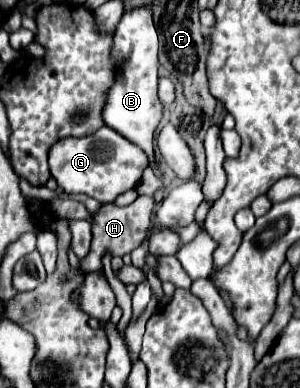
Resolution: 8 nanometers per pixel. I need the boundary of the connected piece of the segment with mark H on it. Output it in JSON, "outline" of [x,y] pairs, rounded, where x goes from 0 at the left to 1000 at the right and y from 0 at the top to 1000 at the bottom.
{"outline":[[[457,505],[457,515],[430,531],[383,531],[383,526],[337,526],[337,536],[303,557],[310,562],[310,624],[303,624],[303,649],[270,670],[263,696],[277,706],[290,701],[323,701],[343,696],[337,665],[350,655],[370,655],[377,665],[397,660],[410,665],[417,655],[443,649],[503,598],[503,557],[510,557],[517,515],[503,505]]]}

